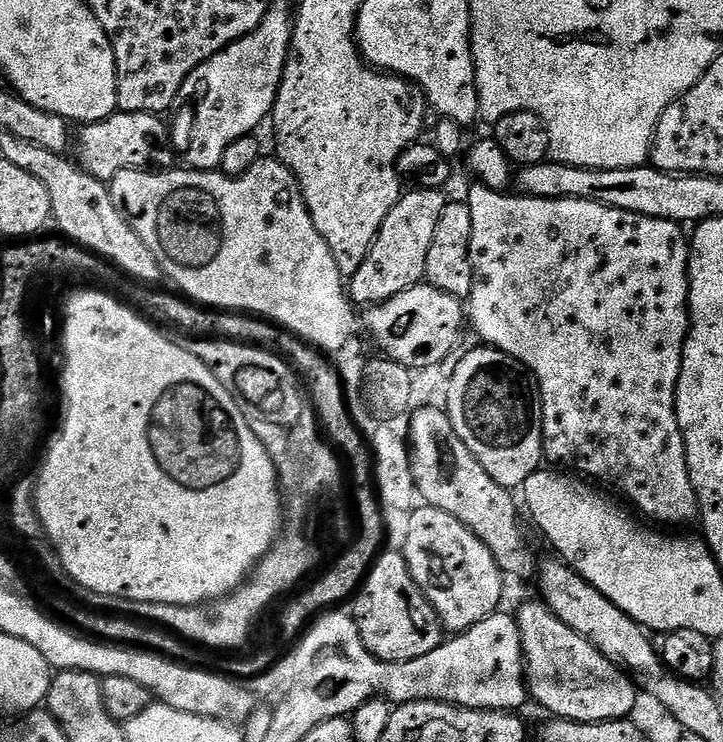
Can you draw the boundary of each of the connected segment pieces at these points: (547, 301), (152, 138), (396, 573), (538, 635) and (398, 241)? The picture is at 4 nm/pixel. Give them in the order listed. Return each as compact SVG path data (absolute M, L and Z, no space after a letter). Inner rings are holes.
M479 182L473 185L466 196L466 203L470 206L470 218L474 222L470 234L472 292L466 301L466 316L470 321L471 330L477 333L487 347L497 348L499 352L520 360L536 377L536 386L540 389L540 405L544 411L544 460L552 463L549 465L553 469L567 470L601 485L613 484L625 496L623 499L641 517L649 516L644 518L649 521L657 520L652 521L657 525L688 524L691 520L695 521L700 503L696 501L696 491L690 482L684 435L676 417L676 387L690 323L688 314L690 240L685 229L674 220L650 218L634 214L630 210L618 210L589 200L547 200L523 194L512 196L513 194L490 190Z
M115 111L105 120L86 124L74 136L75 159L86 174L110 182L122 170L168 170L173 167L174 149L169 125L159 115L150 112Z
M381 551L376 557L367 578L351 601L350 615L358 626L358 634L366 650L382 662L397 664L430 654L430 650L444 643L446 629L426 594L422 594L418 582L414 582L403 551L388 551Z
M544 602L524 604L515 613L520 628L520 647L524 650L524 674L528 691L533 701L537 700L553 717L576 720L580 724L601 724L607 720L622 720L631 717L636 704L638 688L625 669L617 668L607 660L584 636L580 636L562 622Z
M413 188L405 191L400 200L386 214L386 222L382 222L380 233L376 235L376 240L370 246L362 266L350 277L346 284L346 291L353 305L371 306L381 304L394 294L402 294L402 290L410 290L415 284L424 280L426 270L426 254L430 254L430 241L434 238L434 226L438 226L438 218L442 218L442 210L446 203L445 193L439 188Z

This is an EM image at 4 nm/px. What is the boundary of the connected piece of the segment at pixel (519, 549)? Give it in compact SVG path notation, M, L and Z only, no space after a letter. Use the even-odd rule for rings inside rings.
M418 408L411 413L406 440L410 445L413 480L420 491L420 499L427 507L446 510L450 518L458 518L498 562L505 577L528 580L537 575L536 552L528 545L528 536L520 525L518 500L511 491L503 488L466 450L466 442L458 438L448 413L442 409Z

